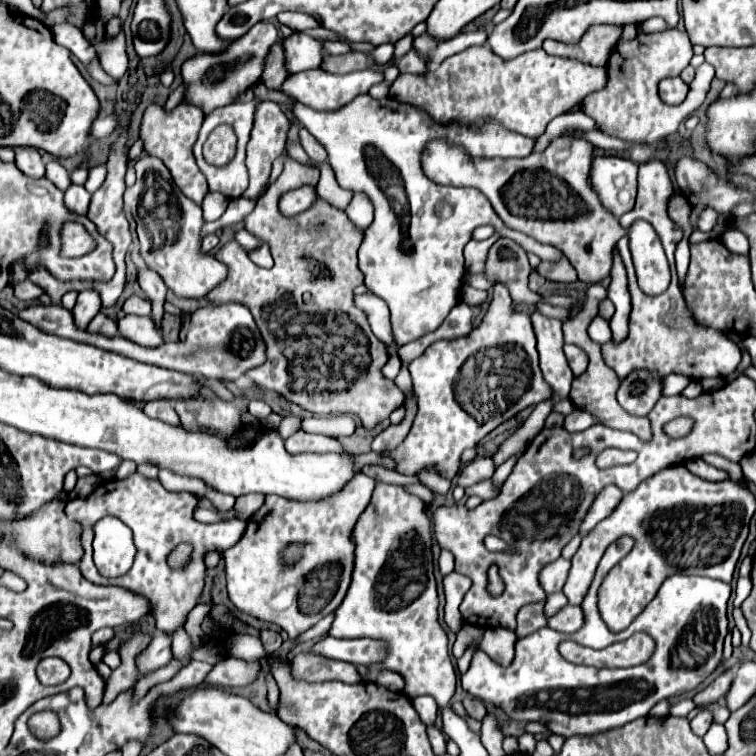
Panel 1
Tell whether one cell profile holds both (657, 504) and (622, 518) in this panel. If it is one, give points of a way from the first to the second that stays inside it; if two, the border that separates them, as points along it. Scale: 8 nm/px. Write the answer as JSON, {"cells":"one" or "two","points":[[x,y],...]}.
{"cells":"one","points":[[640,510]]}

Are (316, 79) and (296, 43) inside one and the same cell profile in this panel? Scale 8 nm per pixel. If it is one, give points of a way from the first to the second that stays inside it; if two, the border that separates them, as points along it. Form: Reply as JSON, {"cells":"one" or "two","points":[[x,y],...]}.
{"cells":"two","points":[[288,75],[293,75],[299,73],[300,71],[307,71],[310,69],[320,68]]}

